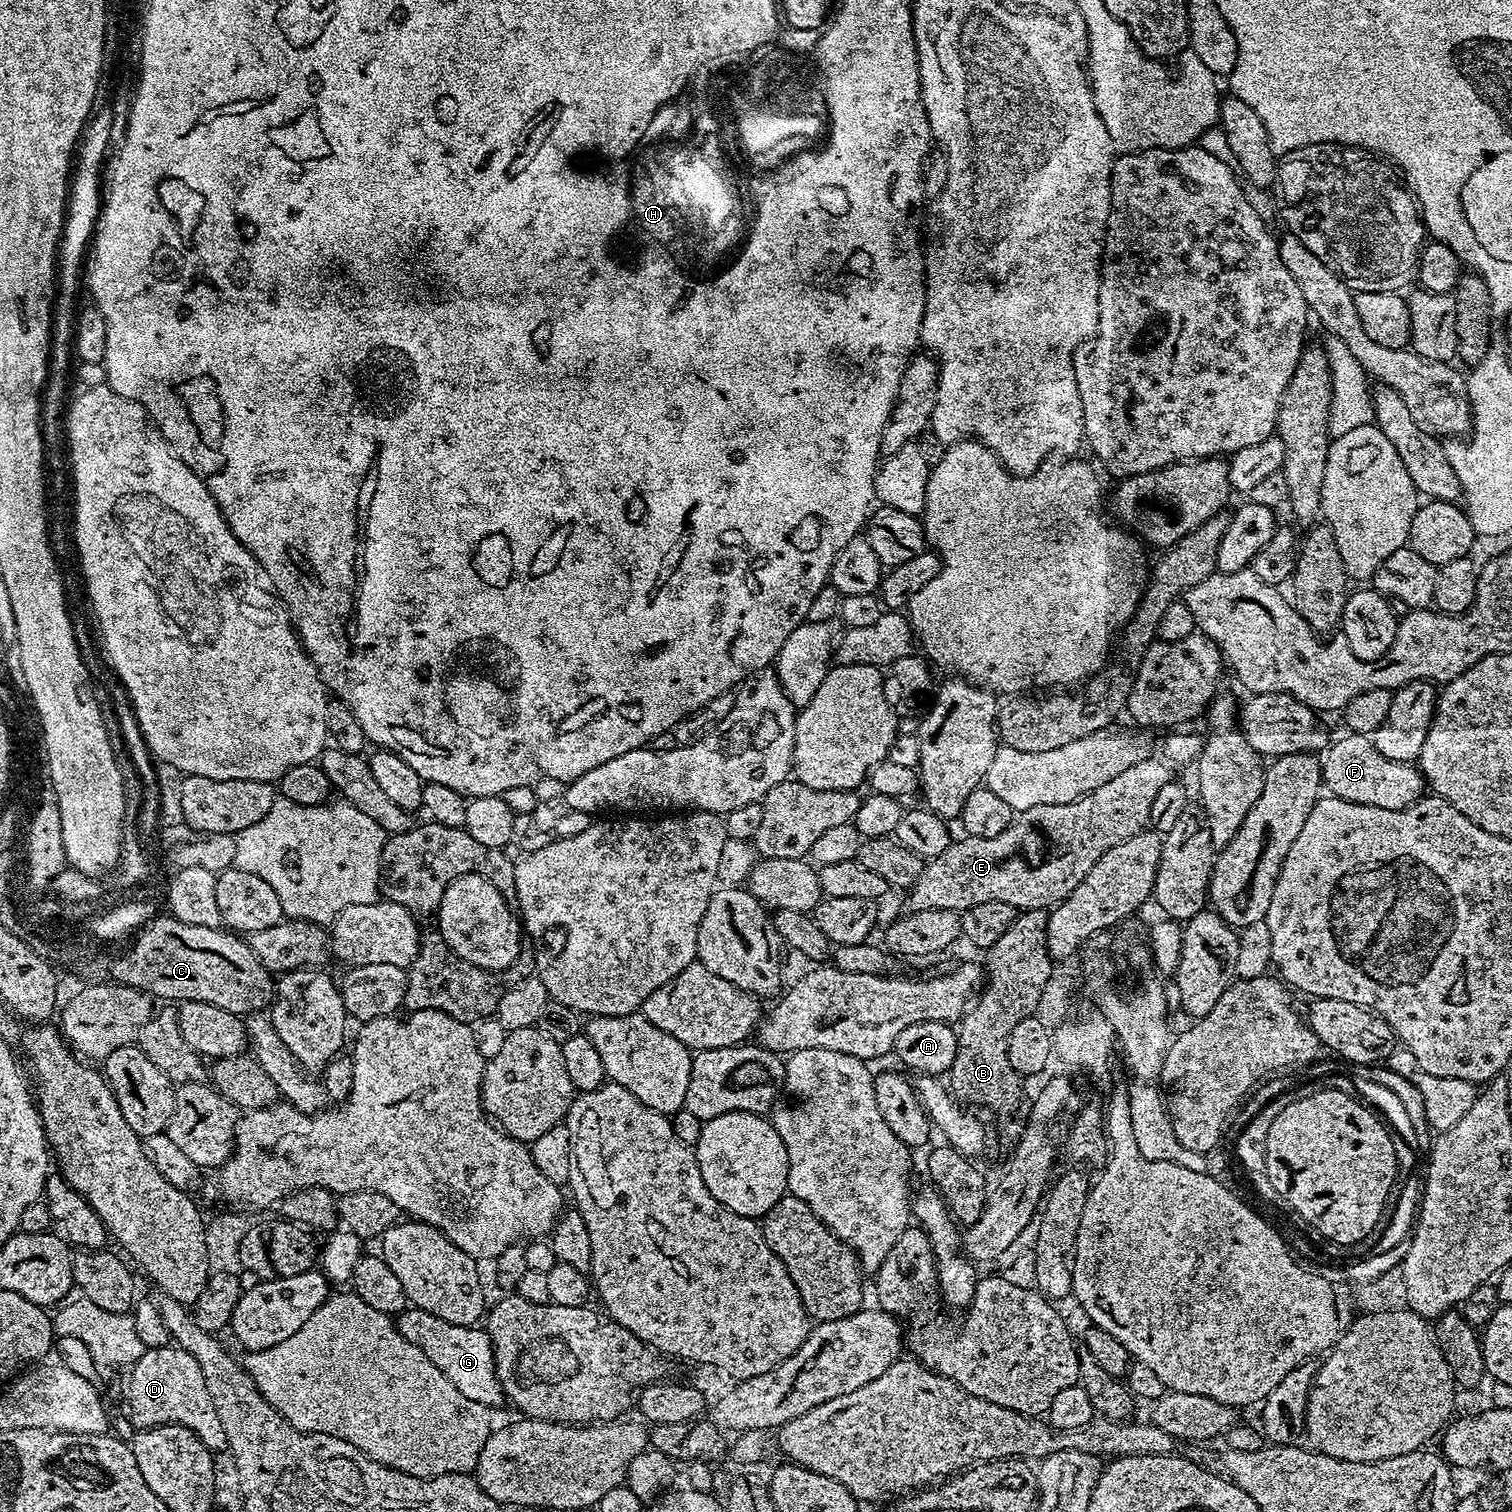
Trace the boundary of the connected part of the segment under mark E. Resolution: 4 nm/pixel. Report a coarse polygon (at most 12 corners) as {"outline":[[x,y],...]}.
{"outline":[[1145,758],[1069,804],[965,835],[904,908],[1047,909],[1149,827],[1173,783]]}

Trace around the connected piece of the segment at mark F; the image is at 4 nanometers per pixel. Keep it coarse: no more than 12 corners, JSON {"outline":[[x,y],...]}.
{"outline":[[1347,733],[1321,755],[1329,795],[1388,810],[1425,795],[1419,767]]}

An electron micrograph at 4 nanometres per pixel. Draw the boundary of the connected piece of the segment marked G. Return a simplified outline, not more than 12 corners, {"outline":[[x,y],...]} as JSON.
{"outline":[[408,1306],[396,1329],[470,1402],[505,1403],[492,1339]]}

